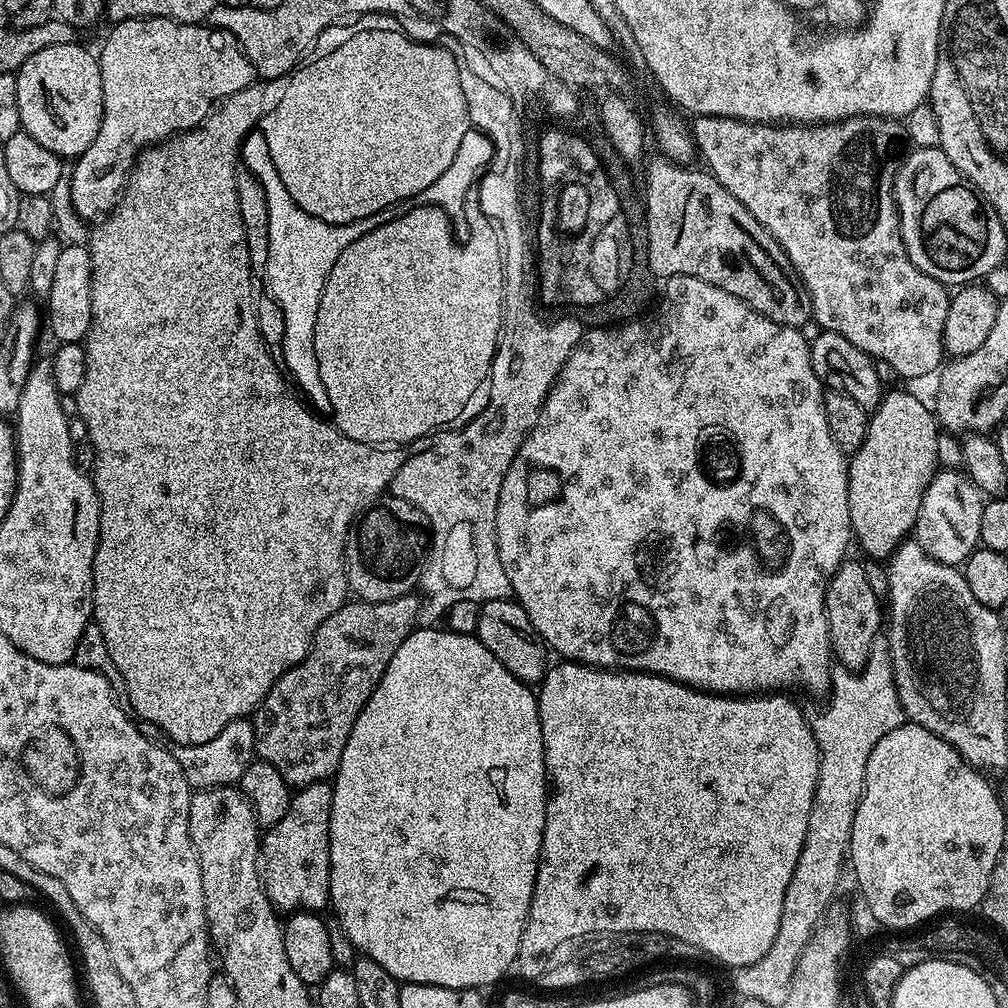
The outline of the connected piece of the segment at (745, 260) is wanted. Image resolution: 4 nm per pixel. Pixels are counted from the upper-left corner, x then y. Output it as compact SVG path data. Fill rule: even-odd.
M658 154L658 180L652 178L642 182L650 182L650 195L645 199L646 204L652 207L653 261L648 263L648 269L653 277L697 276L702 278L702 282L710 282L726 290L726 294L734 294L734 298L742 298L742 302L758 310L758 314L791 328L803 329L804 323L812 320L810 294L802 278L794 270L790 258L786 258L782 246L778 246L778 242L762 224L756 224L756 221L744 212L744 208L728 196L730 190L719 184L711 172L695 172L692 166L681 166L675 160L668 160ZM656 182L668 182L668 197L652 196L662 192L660 184L656 192Z

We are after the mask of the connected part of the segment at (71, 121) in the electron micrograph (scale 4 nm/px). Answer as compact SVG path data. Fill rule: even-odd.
M80 44L46 46L15 73L21 129L61 158L82 155L94 142L104 117L100 62Z

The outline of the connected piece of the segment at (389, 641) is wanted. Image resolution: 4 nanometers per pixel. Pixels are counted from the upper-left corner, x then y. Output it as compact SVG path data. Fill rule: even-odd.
M409 594L373 604L345 602L338 611L330 614L330 618L326 618L326 622L322 622L322 626L318 626L304 661L295 668L287 668L256 708L251 717L256 735L256 756L270 762L270 766L274 766L274 770L278 770L293 789L299 790L308 784L319 784L335 777L346 738L350 738L350 730L358 714L378 686L386 666L390 666L390 658L394 658L398 646L402 646L417 627L419 599L419 595Z

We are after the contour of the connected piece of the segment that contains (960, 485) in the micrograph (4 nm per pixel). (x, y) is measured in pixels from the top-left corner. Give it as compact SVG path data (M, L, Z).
M945 467L937 471L930 486L926 486L926 494L922 494L914 540L930 558L944 564L963 565L969 554L976 551L980 544L982 510L985 503L985 494L967 472L955 467Z

